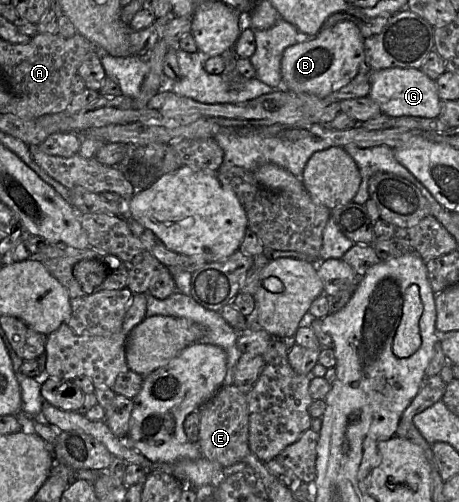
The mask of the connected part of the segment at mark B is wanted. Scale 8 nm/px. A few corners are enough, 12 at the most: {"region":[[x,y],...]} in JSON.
{"region":[[346,20],[287,47],[286,90],[325,98],[365,63]]}

